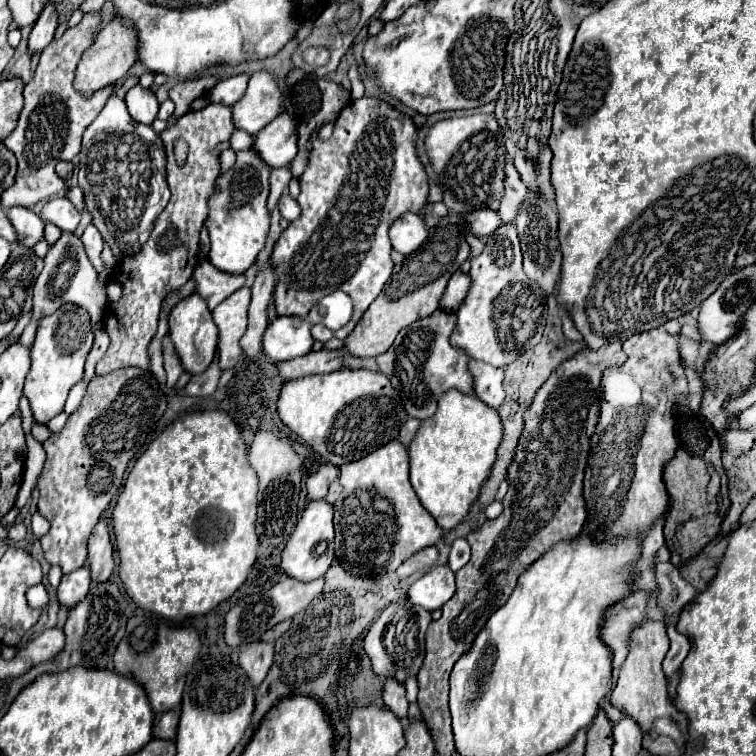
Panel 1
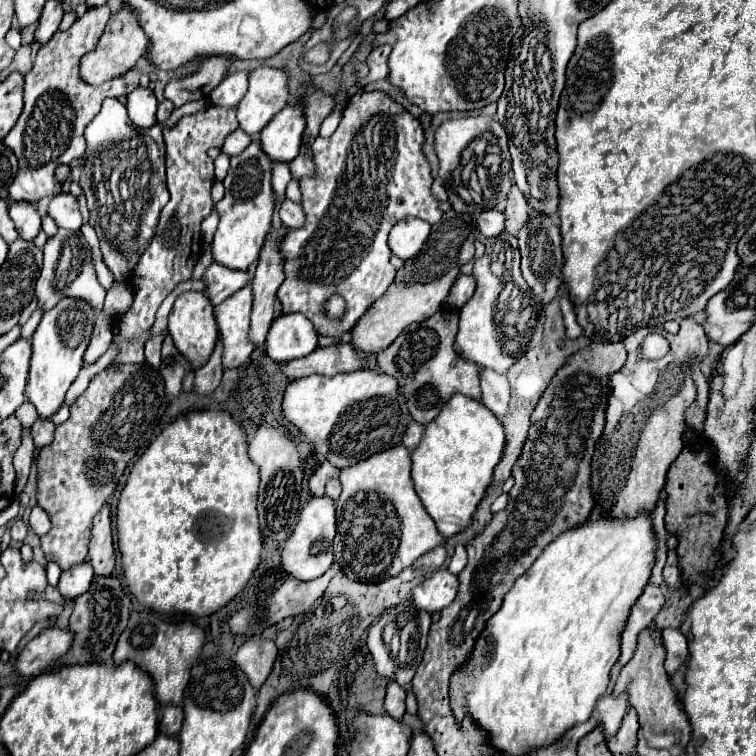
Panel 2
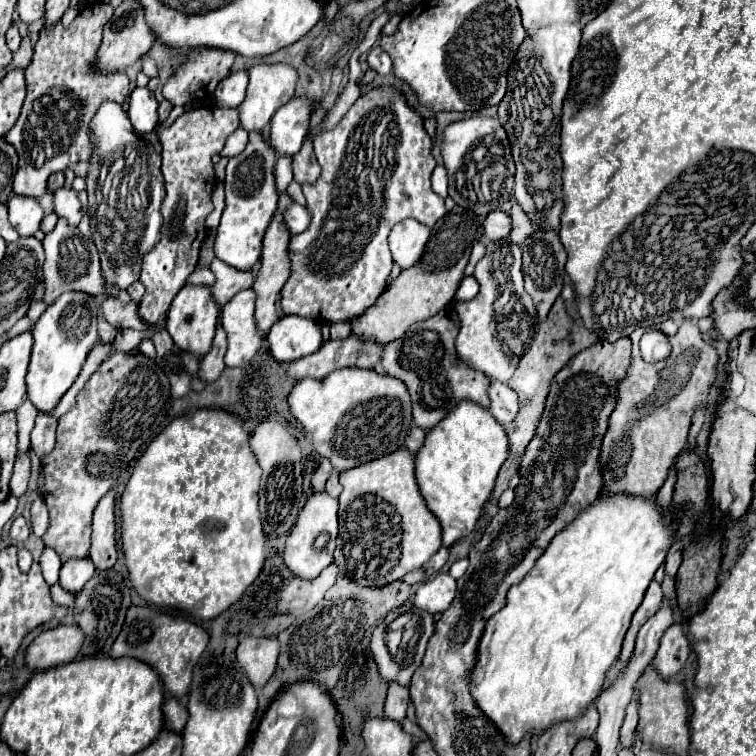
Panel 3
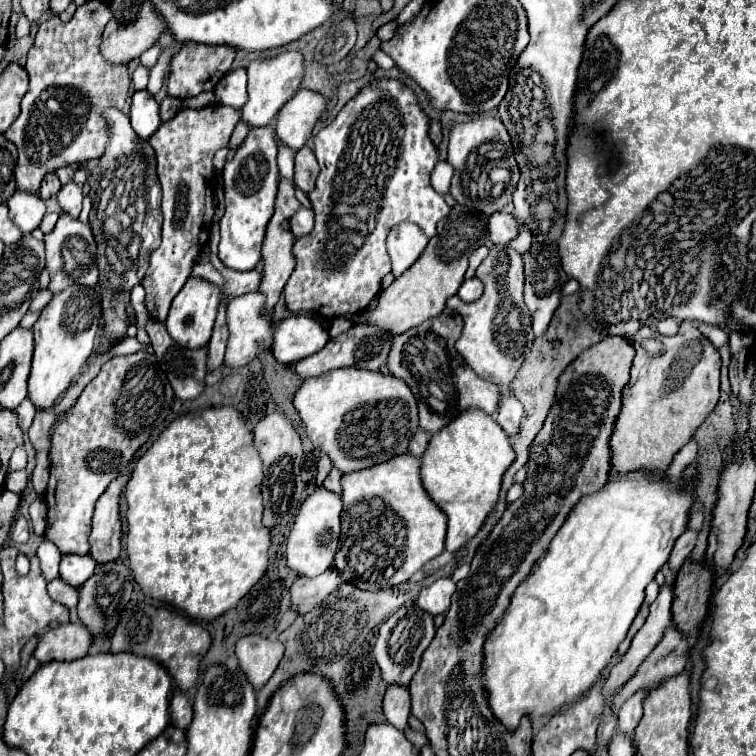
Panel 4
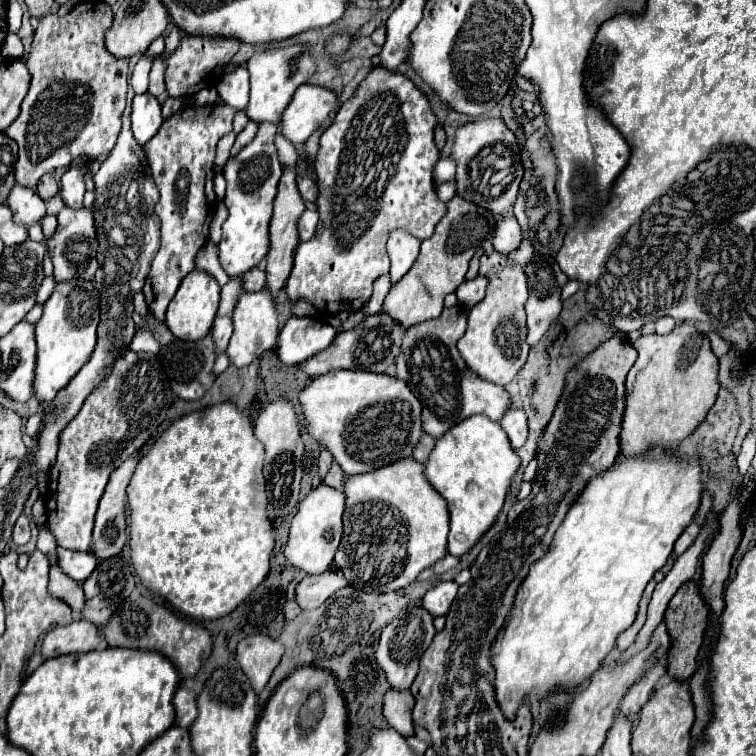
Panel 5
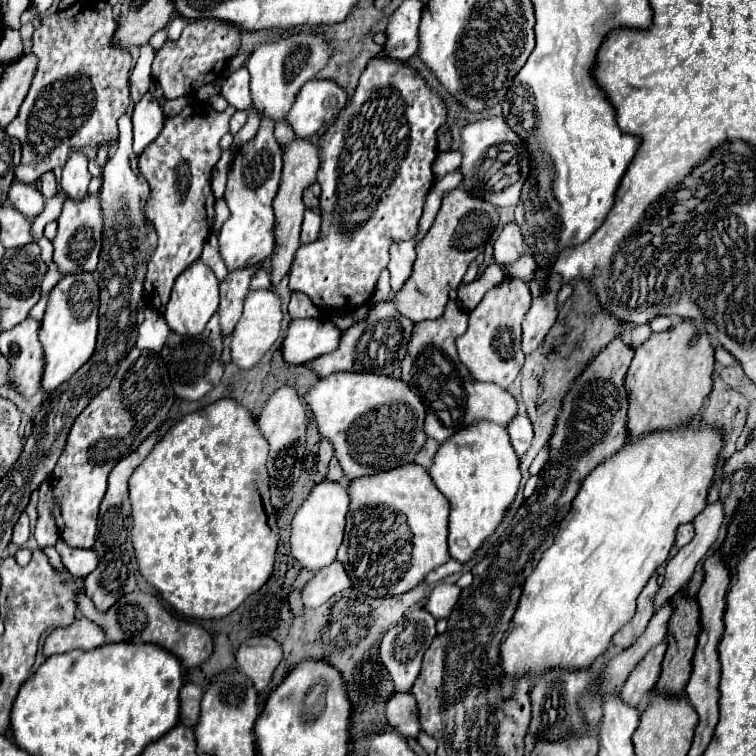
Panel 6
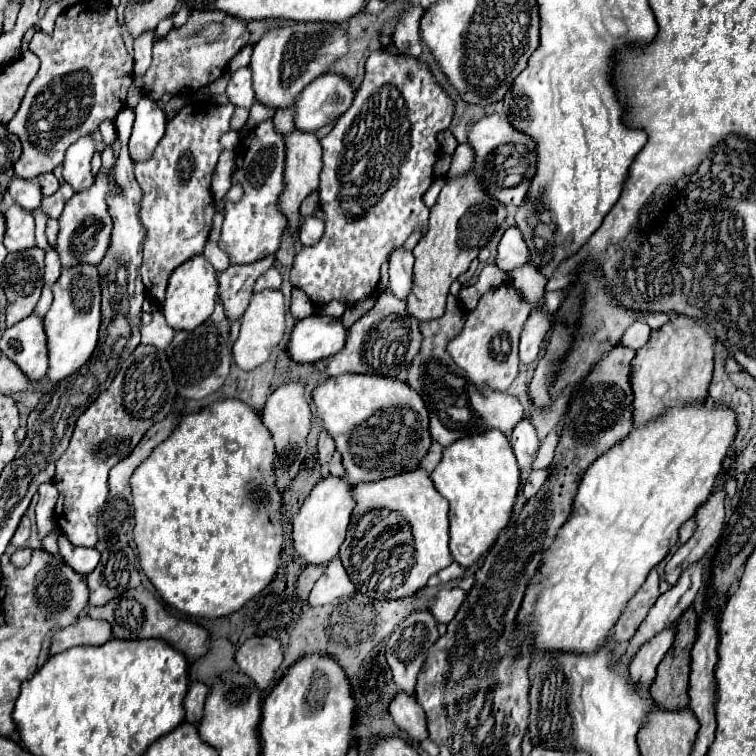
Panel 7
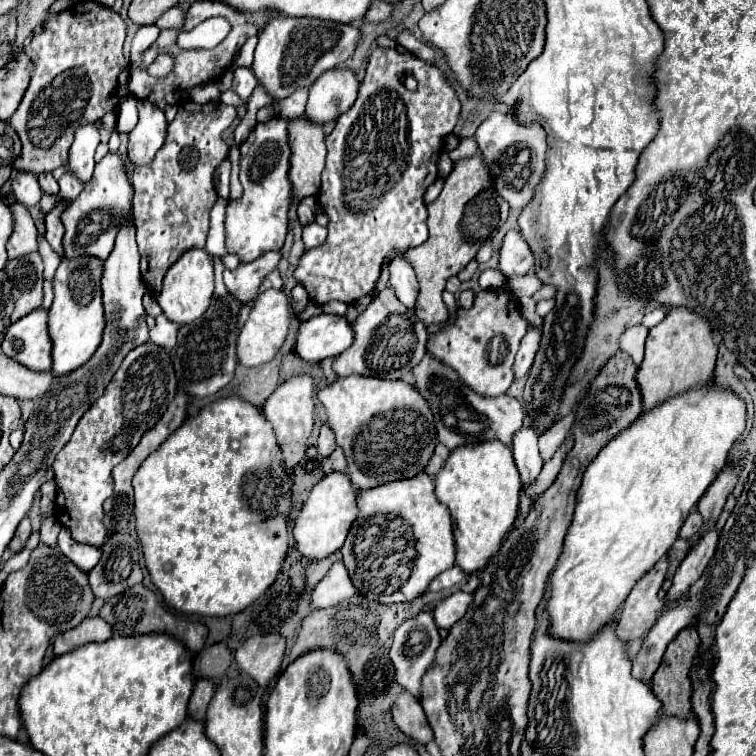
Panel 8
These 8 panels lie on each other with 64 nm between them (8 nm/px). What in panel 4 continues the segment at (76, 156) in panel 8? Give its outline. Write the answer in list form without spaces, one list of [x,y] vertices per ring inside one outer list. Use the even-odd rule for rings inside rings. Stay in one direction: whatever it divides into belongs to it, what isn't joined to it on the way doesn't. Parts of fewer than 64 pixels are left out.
[[[70,180],[60,188],[58,202],[62,206],[62,212],[68,212],[70,216],[78,216],[82,210],[82,186]]]

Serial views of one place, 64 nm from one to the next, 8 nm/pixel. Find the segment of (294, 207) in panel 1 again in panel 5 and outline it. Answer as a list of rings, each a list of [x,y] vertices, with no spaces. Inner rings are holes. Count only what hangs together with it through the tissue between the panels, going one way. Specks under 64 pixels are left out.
[[[304,210],[304,214],[300,216],[300,222],[298,222],[300,242],[308,242],[316,234],[316,226],[318,226],[318,212]]]

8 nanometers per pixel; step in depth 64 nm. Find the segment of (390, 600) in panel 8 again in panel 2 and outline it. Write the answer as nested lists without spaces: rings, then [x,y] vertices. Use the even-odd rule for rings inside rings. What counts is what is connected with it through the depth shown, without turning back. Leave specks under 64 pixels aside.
[[[394,446],[340,470],[342,494],[336,500],[338,532],[334,538],[334,560],[350,578],[378,584],[398,576],[414,560],[442,544],[442,534],[414,490],[410,470],[410,452],[404,446]]]

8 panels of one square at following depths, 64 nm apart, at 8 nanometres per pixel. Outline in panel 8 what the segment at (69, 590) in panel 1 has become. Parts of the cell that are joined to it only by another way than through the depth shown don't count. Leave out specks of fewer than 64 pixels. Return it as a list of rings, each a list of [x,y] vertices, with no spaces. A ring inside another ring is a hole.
[[[66,528],[60,530],[58,548],[62,550],[64,556],[68,556],[84,572],[90,572],[98,564],[98,560],[100,560],[100,548],[90,546],[90,544],[80,544],[80,542],[72,540],[70,532]]]

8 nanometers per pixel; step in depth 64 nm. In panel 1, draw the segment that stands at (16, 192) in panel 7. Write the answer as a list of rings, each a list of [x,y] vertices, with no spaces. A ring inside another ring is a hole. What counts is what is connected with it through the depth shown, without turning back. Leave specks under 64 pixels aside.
[[[14,206],[14,208],[8,210],[8,218],[10,218],[10,222],[16,228],[20,244],[32,248],[42,238],[42,234],[44,234],[44,222],[32,210],[28,210],[24,206]]]

